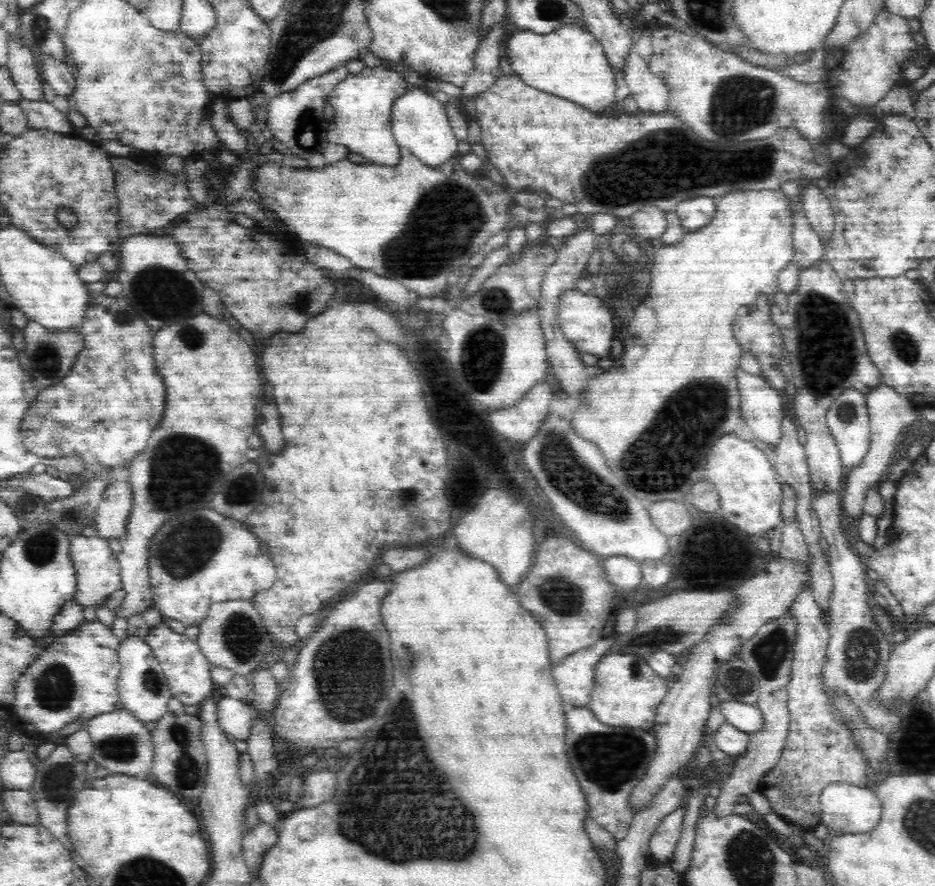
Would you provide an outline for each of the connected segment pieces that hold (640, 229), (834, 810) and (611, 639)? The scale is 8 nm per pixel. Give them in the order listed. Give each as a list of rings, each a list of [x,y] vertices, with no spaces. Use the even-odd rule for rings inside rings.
[[[646,204],[640,207],[631,217],[632,226],[636,233],[644,239],[662,239],[668,221],[667,211],[662,210],[657,204]]]
[[[830,780],[818,794],[816,794],[820,808],[821,825],[833,832],[866,832],[880,818],[881,803],[874,789],[860,786],[848,780]]]
[[[618,633],[600,639],[562,662],[551,665],[552,681],[565,708],[584,707],[589,702],[598,661],[612,653],[611,648],[619,636]]]

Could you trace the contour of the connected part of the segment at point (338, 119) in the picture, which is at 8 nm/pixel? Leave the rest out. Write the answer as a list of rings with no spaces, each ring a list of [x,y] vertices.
[[[364,65],[358,74],[348,72],[338,82],[330,97],[334,112],[332,118],[335,121],[328,142],[343,144],[351,151],[380,164],[396,164],[401,148],[391,131],[390,106],[392,100],[410,86],[413,85],[406,82],[400,73],[381,65]]]

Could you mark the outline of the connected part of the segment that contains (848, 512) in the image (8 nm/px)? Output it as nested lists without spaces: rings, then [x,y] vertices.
[[[884,384],[880,390],[872,391],[872,394],[865,396],[867,413],[871,428],[871,441],[868,454],[863,458],[858,468],[848,470],[843,498],[842,510],[846,520],[858,518],[862,513],[860,502],[862,502],[862,494],[864,490],[870,486],[872,482],[877,482],[885,473],[886,466],[890,464],[890,458],[894,455],[894,448],[898,438],[902,436],[904,426],[908,426],[912,420],[919,420],[918,410],[916,410],[907,399],[899,395],[892,387]]]

